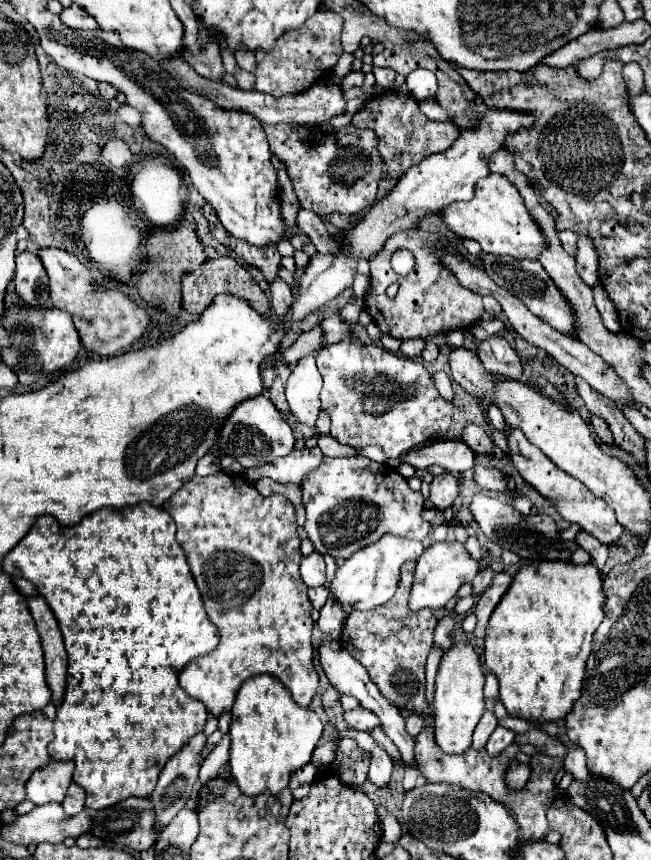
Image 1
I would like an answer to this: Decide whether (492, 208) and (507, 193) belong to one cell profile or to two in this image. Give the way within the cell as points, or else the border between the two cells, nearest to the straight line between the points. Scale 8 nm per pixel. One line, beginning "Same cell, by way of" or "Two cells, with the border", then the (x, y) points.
Same cell, by way of (501, 203)

